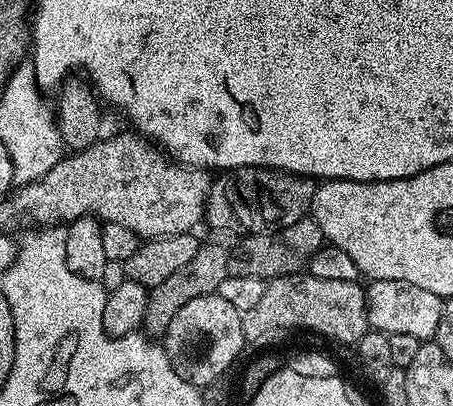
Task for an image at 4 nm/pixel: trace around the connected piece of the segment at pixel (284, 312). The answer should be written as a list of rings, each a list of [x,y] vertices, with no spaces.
[[[308,273],[295,275],[280,275],[277,279],[270,279],[266,282],[263,297],[251,309],[243,312],[243,333],[246,344],[253,345],[257,339],[257,331],[293,331],[296,327],[302,327],[305,331],[314,331],[317,335],[326,335],[337,343],[349,343],[356,345],[359,337],[370,330],[369,306],[365,303],[364,286],[360,287],[357,279],[351,281],[323,281],[323,277],[315,277]]]

